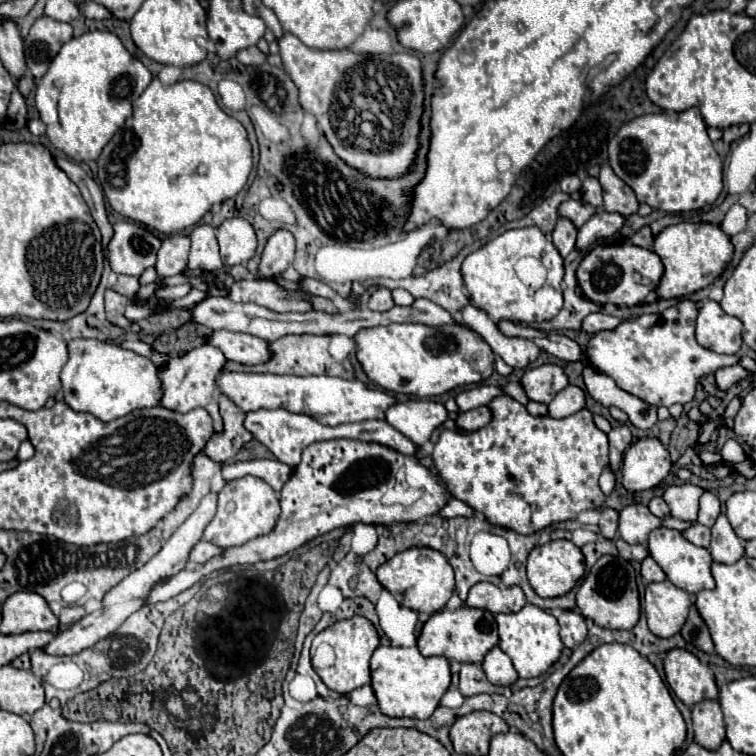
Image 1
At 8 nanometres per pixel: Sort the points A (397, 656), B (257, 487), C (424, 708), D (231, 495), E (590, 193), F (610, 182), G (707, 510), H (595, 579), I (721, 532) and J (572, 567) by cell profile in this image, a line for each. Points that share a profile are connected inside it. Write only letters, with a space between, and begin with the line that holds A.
A C
B D
E
F
G
H
I
J

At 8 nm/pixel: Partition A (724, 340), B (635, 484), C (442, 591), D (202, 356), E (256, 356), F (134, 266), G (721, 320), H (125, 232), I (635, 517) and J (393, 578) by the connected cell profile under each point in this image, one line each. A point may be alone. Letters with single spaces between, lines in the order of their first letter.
A G
B
C J
D
E
F H
I

